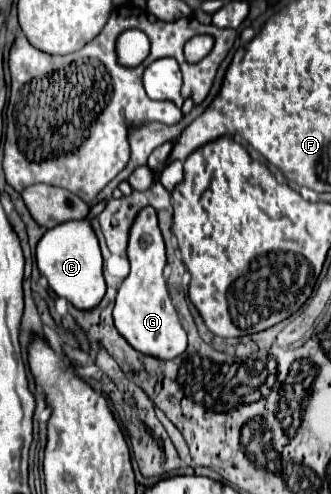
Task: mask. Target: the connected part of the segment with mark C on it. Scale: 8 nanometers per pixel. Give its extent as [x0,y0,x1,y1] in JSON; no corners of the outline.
[37,200,106,308]

